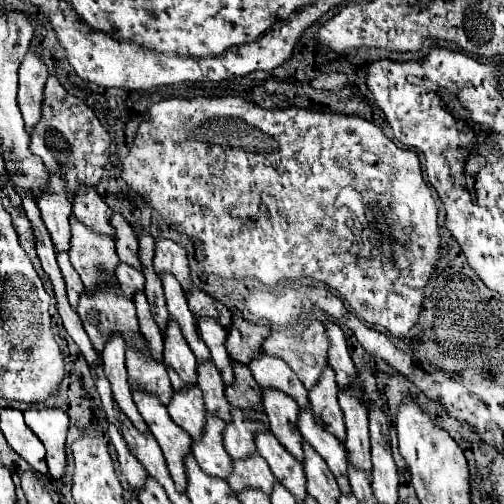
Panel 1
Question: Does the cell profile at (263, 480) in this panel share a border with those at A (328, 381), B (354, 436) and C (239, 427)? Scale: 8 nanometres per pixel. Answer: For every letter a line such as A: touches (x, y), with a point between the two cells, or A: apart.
A: apart
B: apart
C: touches (246, 457)

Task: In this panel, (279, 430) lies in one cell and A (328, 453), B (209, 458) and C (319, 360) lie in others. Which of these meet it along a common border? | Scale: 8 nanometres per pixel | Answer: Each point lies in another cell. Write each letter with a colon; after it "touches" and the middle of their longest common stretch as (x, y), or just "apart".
A: touches (297, 425)
B: apart
C: apart

